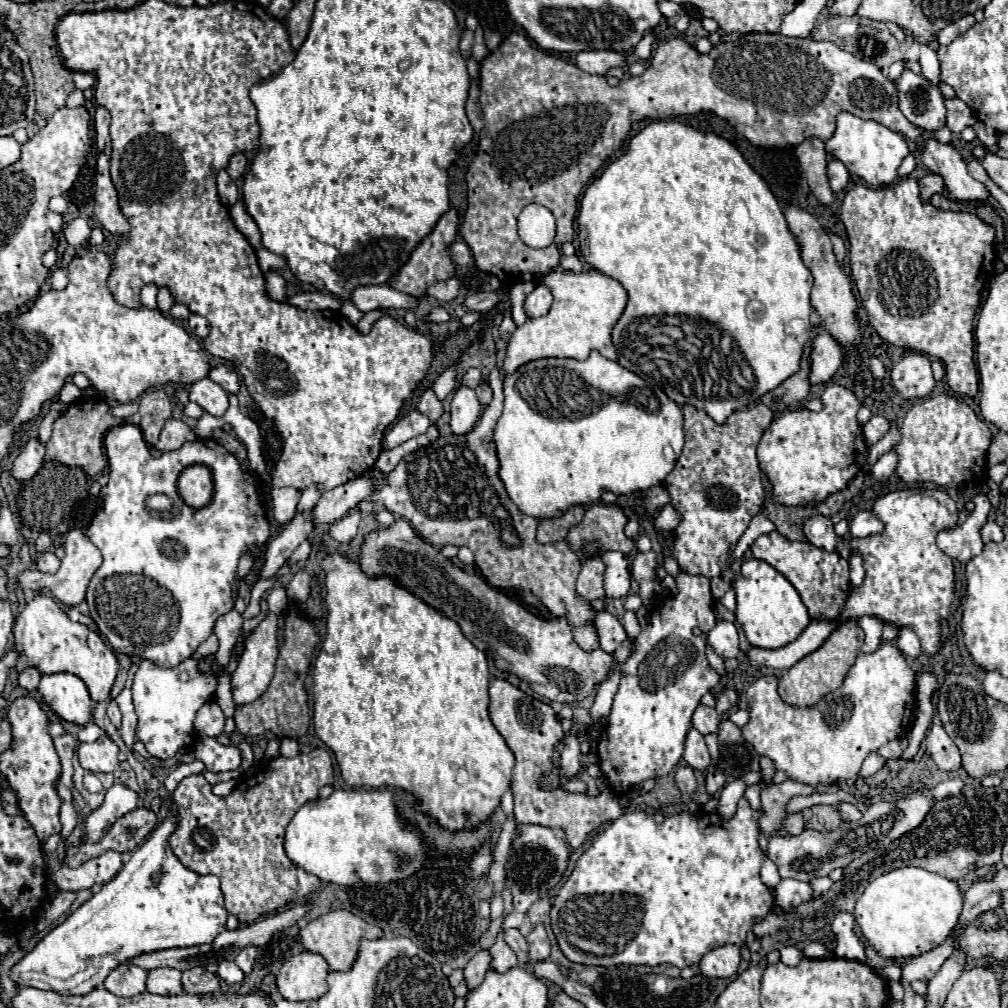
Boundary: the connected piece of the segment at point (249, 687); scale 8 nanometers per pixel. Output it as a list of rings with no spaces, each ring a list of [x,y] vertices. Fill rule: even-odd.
[[[273,588],[267,596],[267,614],[265,618],[259,622],[259,626],[251,632],[243,656],[239,660],[237,670],[231,676],[231,686],[233,686],[233,698],[237,706],[243,704],[251,704],[255,702],[269,686],[271,678],[273,678],[273,670],[275,670],[275,660],[279,654],[279,644],[277,644],[277,624],[281,620],[281,616],[287,612],[287,592],[285,588]]]

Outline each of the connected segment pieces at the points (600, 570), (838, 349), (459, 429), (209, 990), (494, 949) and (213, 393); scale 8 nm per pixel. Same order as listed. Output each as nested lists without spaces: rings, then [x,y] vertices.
[[[599,556],[589,558],[577,578],[577,594],[587,600],[593,602],[595,598],[601,598],[605,594],[603,590],[603,574],[605,574],[605,564]]]
[[[821,332],[815,338],[811,352],[811,384],[827,384],[843,364],[843,358],[845,348],[829,332]]]
[[[467,386],[455,390],[451,400],[451,432],[453,434],[467,434],[473,430],[481,416],[481,404],[475,392]]]
[[[197,966],[197,968],[183,972],[183,990],[187,994],[201,996],[201,994],[215,994],[221,990],[221,986],[219,986],[219,978],[215,974]]]
[[[503,930],[499,932],[499,936],[497,936],[495,944],[491,946],[489,954],[491,954],[491,966],[489,966],[489,968],[495,970],[495,972],[507,972],[507,970],[519,966],[517,956],[513,954],[513,950],[511,950],[511,948],[507,946],[507,942],[503,940]]]
[[[209,378],[197,380],[197,382],[191,386],[189,400],[197,402],[197,404],[199,404],[205,412],[209,412],[211,416],[223,416],[225,410],[229,408],[227,392],[225,392],[221,386],[217,386],[213,380],[209,380]]]

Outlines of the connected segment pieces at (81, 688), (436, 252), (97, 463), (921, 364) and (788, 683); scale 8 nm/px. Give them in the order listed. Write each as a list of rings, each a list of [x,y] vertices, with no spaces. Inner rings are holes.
[[[43,674],[39,692],[63,720],[75,722],[79,726],[91,720],[95,702],[91,700],[85,682],[81,682],[81,678],[75,674]]]
[[[455,208],[447,210],[439,222],[435,224],[435,228],[431,230],[431,234],[427,234],[417,248],[413,250],[413,254],[409,256],[409,260],[405,262],[405,266],[401,266],[397,270],[397,274],[393,278],[389,278],[389,286],[393,286],[399,292],[407,292],[413,296],[425,296],[427,288],[431,284],[435,284],[437,280],[447,280],[451,276],[455,276],[455,266],[451,262],[451,254],[449,254],[449,246],[453,244],[457,236],[457,212]]]
[[[75,400],[69,404],[67,412],[55,420],[53,434],[49,438],[47,446],[47,458],[61,462],[65,466],[79,466],[87,472],[87,476],[95,478],[107,468],[107,458],[103,454],[103,438],[109,432],[109,428],[117,424],[125,424],[125,418],[113,418],[109,414],[107,402],[91,402],[91,400]]]
[[[909,352],[891,370],[891,384],[901,398],[923,398],[935,388],[931,362],[921,352]]]
[[[845,620],[837,626],[837,630],[831,632],[831,636],[811,654],[807,654],[803,660],[799,660],[795,666],[791,666],[781,678],[779,678],[779,696],[791,704],[791,706],[811,706],[819,702],[825,694],[837,690],[843,684],[845,674],[853,666],[861,646],[863,646],[863,630],[855,620]]]

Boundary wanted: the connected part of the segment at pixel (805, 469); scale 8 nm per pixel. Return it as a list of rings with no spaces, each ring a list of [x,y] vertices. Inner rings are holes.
[[[827,384],[821,402],[821,412],[793,410],[775,418],[759,442],[761,470],[767,474],[773,488],[771,494],[781,506],[819,504],[829,494],[847,488],[849,480],[865,464],[867,446],[855,418],[861,406],[855,394],[845,386]]]

